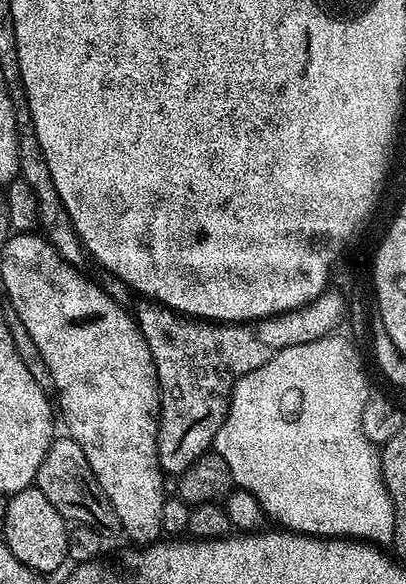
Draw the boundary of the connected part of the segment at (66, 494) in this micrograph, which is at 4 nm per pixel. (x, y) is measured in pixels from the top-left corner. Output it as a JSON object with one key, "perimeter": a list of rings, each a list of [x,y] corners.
{"perimeter":[[[68,436],[54,437],[53,443],[49,445],[47,456],[43,456],[43,464],[39,464],[35,485],[38,490],[43,492],[43,496],[47,496],[47,500],[51,500],[55,512],[59,512],[65,517],[66,523],[95,528],[102,536],[122,533],[119,516],[115,516],[115,508],[111,508],[103,488],[99,488],[99,480],[95,480],[95,476],[91,472],[91,464],[87,464],[87,456],[83,456],[83,448],[79,448],[79,444],[74,438]]]}

